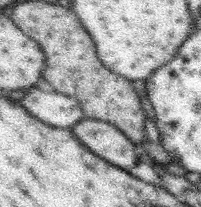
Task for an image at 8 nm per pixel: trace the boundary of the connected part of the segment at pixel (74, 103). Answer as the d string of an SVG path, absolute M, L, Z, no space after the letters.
M37 85L25 90L26 95L18 103L28 113L52 127L71 129L86 118L77 99L69 95L44 92Z

